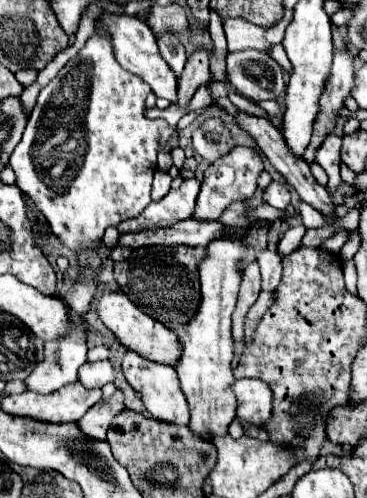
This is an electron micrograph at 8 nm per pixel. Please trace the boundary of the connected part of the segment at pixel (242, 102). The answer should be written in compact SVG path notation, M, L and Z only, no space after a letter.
M228 90L228 98L238 106L238 110L242 110L242 112L250 112L250 114L256 114L256 116L262 116L262 118L266 118L266 112L260 108L260 106L254 106L254 104L250 104L244 96L240 96L240 94L236 94L236 92L232 92L232 90Z

